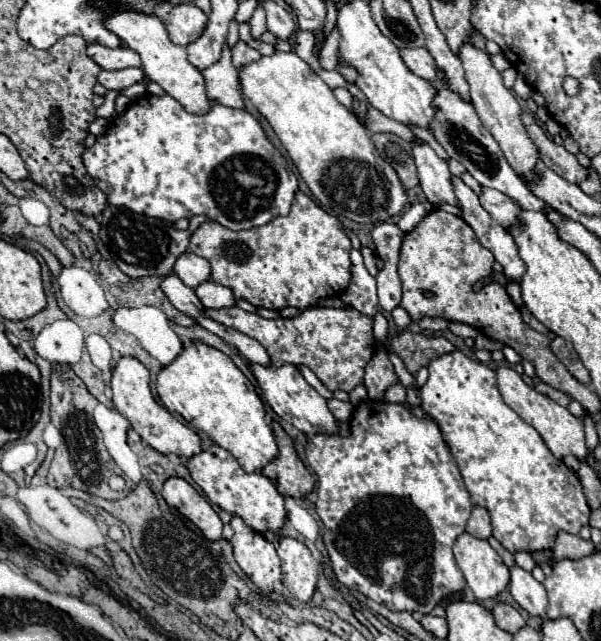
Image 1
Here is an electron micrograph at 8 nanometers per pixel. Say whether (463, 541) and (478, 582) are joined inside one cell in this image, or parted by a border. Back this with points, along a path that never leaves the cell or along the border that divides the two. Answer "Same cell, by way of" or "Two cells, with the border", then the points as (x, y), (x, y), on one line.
Same cell, by way of (481, 569)

